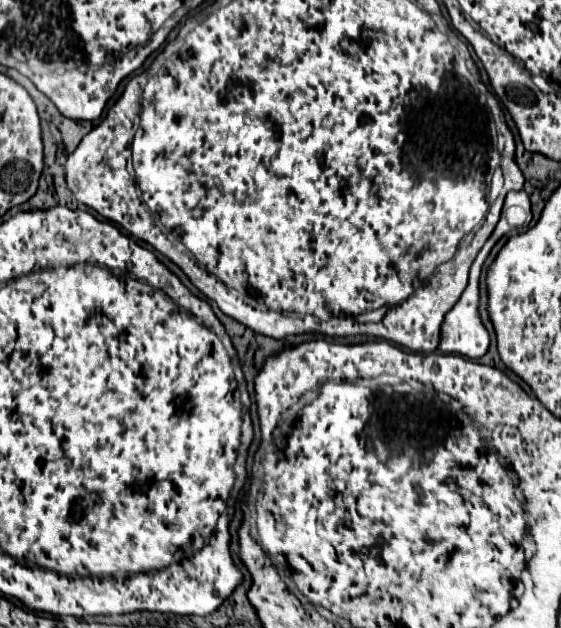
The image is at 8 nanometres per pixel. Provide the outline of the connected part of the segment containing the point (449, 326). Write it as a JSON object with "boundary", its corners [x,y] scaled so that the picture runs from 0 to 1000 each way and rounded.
{"boundary":[[[859,408],[841,420],[838,427],[838,446],[834,446],[834,455],[824,468],[824,475],[816,478],[813,490],[806,490],[799,500],[795,500],[795,510],[788,516],[788,545],[784,545],[784,557],[795,561],[795,564],[824,564],[831,570],[856,570],[866,564],[870,551],[873,551],[873,535],[870,535],[870,525],[863,522],[859,510],[856,510],[856,500],[852,500],[852,484],[856,484],[856,462],[852,462],[852,446],[856,446],[856,433],[859,433]]]}

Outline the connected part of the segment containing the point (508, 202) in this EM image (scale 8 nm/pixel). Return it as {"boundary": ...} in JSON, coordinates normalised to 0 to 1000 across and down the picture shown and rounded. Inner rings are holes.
{"boundary":[[[930,303],[930,306],[906,306],[902,318],[898,318],[898,331],[906,328],[916,328],[916,325],[927,325],[927,328],[945,328],[945,315],[941,309]]]}

